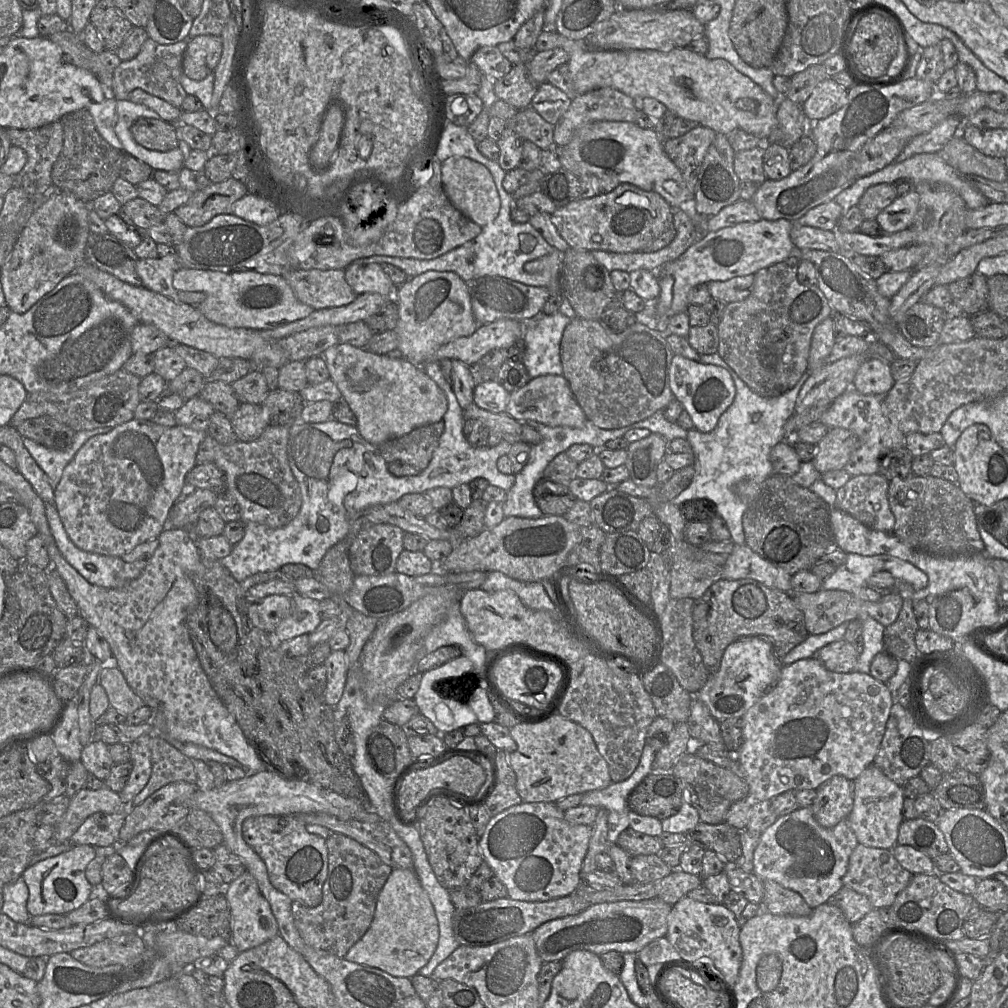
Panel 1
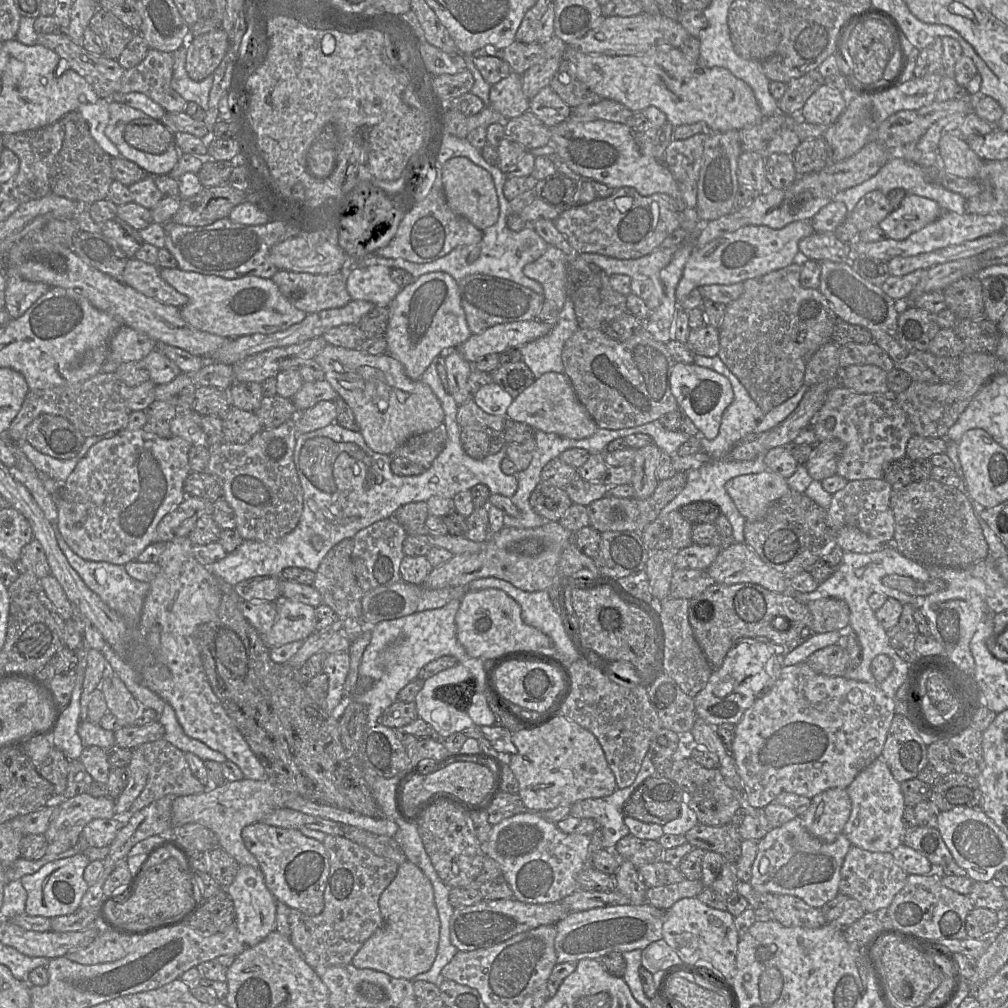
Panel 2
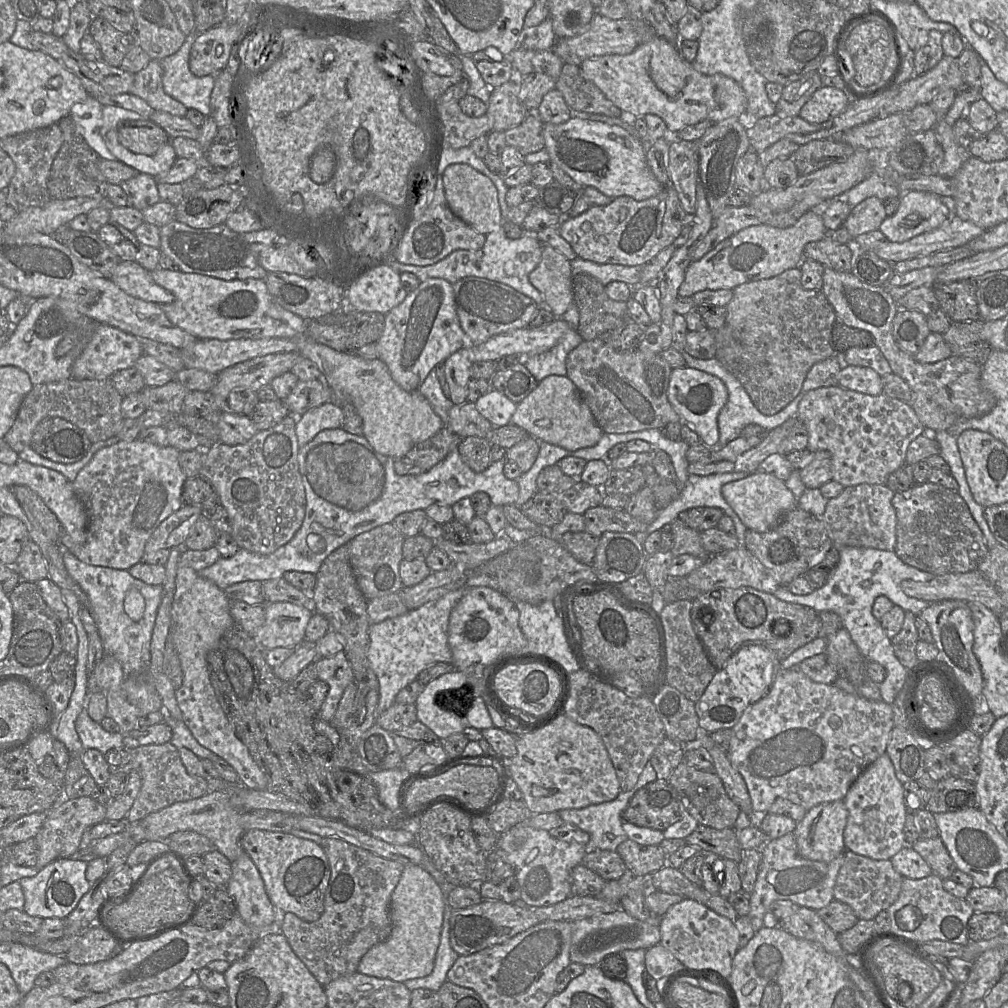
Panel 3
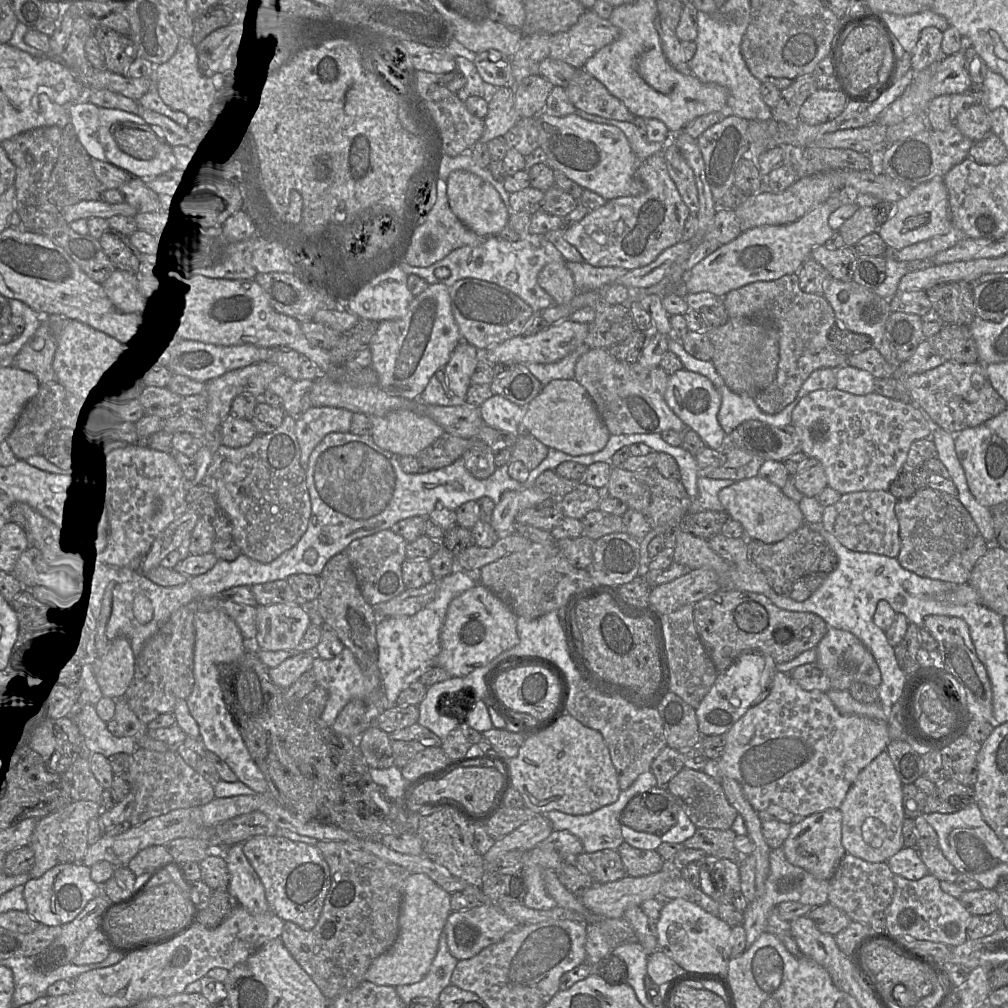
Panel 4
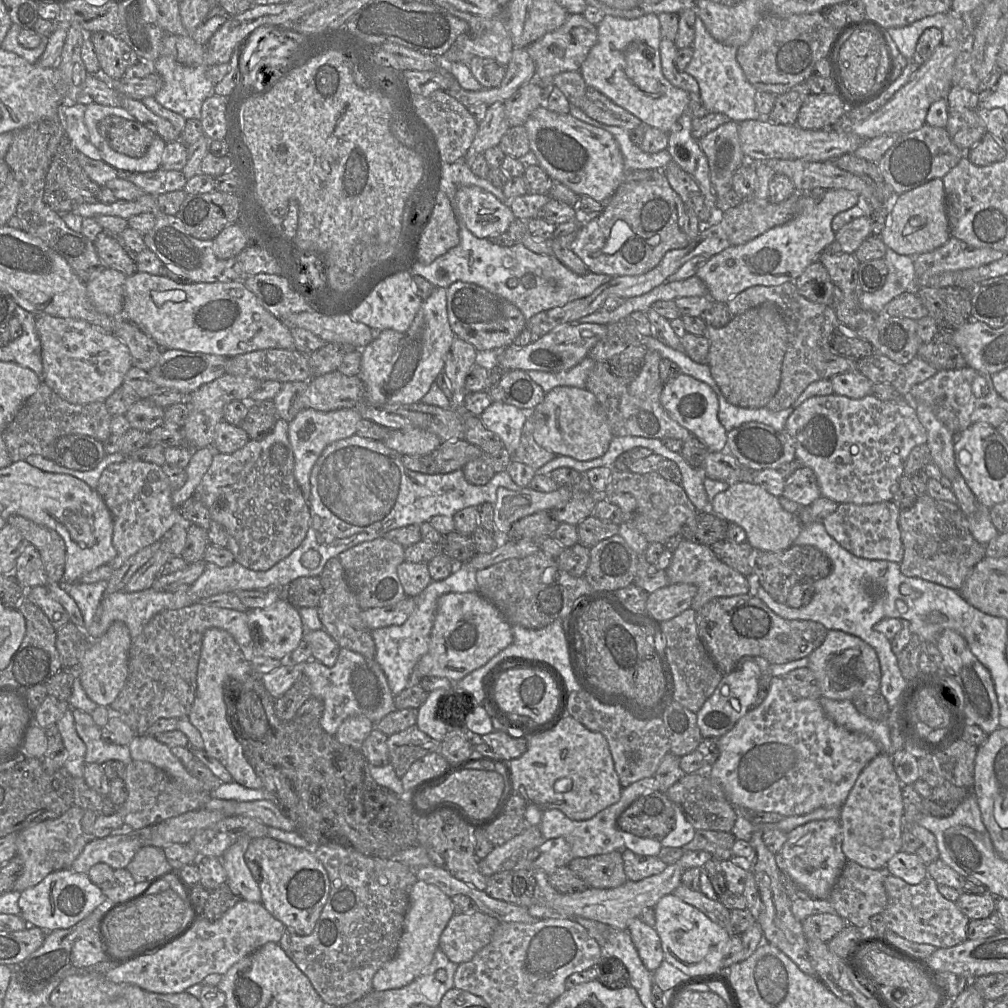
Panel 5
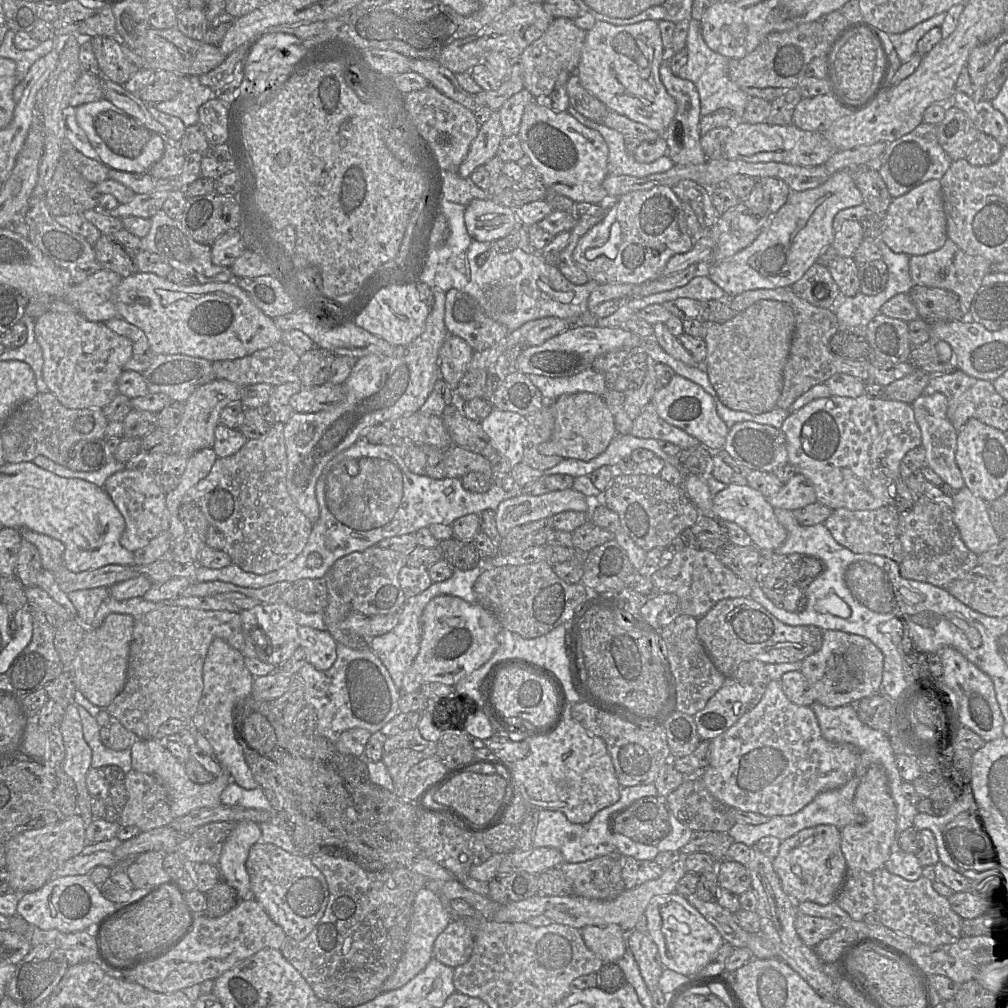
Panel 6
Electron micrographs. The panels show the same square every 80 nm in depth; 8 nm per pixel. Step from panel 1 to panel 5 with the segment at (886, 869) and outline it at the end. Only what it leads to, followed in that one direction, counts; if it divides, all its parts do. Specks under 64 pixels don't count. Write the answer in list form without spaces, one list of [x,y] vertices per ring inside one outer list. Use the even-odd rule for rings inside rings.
[[[847,861],[845,866],[833,887],[828,900],[848,924],[851,924],[860,930],[868,930],[870,918],[882,913],[887,904],[887,894],[884,887],[884,878],[888,875],[885,868],[869,869],[860,866],[853,861]]]

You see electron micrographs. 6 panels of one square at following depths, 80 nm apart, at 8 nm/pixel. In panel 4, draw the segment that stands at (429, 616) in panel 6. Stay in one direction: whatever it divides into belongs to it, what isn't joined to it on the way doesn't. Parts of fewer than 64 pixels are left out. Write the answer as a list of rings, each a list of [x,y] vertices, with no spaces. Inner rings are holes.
[[[476,584],[450,602],[440,631],[441,650],[435,658],[435,666],[444,668],[453,677],[465,677],[519,643],[516,625],[517,616],[514,612],[482,584]]]

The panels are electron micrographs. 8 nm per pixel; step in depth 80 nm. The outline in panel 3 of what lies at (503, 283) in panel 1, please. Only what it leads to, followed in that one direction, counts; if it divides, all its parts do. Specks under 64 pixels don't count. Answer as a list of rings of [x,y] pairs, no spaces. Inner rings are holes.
[[[475,276],[462,278],[453,284],[453,292],[460,325],[466,334],[467,345],[470,346],[480,345],[496,335],[529,326],[530,321],[535,317],[539,309],[539,306],[526,295],[508,285],[486,278]]]

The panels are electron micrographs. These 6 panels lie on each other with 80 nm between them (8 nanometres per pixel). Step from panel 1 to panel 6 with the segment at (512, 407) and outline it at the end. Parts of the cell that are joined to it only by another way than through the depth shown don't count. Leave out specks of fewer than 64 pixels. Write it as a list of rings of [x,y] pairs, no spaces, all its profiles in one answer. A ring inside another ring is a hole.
[[[593,393],[566,394],[553,403],[555,415],[551,439],[539,445],[544,455],[558,455],[564,459],[590,461],[602,454],[616,435],[614,417],[603,398]]]

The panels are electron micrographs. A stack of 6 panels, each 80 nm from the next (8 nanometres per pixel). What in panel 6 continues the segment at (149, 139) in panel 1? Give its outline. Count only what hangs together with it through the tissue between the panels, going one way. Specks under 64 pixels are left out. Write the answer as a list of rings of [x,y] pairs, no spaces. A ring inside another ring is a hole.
[[[112,110],[99,113],[93,126],[108,150],[122,158],[138,156],[153,133],[134,118]]]

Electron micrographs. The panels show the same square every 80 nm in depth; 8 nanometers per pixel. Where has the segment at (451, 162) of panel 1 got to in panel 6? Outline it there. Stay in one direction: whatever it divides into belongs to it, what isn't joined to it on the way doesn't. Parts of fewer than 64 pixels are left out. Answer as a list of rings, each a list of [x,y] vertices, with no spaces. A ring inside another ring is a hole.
[[[493,198],[473,199],[465,208],[464,220],[469,235],[479,242],[505,238],[519,223],[515,210],[498,204]]]

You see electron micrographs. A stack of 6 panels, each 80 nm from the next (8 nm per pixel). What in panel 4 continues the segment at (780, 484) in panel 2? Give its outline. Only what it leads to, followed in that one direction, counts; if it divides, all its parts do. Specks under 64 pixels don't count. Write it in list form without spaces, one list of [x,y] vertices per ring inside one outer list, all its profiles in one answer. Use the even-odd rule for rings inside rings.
[[[760,476],[737,481],[723,488],[718,496],[729,518],[741,523],[748,540],[773,544],[806,523],[799,504],[787,497],[781,488]]]

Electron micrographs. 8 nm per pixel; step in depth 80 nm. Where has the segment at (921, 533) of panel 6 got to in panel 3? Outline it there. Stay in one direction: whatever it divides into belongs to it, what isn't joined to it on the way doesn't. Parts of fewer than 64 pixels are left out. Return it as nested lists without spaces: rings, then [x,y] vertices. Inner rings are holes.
[[[929,481],[914,484],[892,498],[896,513],[897,556],[906,564],[935,576],[976,570],[989,549],[968,505],[958,492]]]

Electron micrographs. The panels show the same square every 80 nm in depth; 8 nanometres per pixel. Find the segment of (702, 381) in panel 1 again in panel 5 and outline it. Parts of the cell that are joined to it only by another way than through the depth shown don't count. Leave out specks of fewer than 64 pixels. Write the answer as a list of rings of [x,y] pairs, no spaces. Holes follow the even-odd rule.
[[[681,373],[664,384],[660,402],[668,415],[704,443],[709,451],[726,451],[728,432],[718,419],[718,398],[709,385]]]

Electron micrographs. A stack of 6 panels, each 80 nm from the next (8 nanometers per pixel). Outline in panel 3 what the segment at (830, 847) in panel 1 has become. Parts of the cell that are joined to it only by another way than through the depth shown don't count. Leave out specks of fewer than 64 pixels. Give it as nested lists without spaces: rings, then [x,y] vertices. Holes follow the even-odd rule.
[[[788,833],[782,837],[767,840],[761,848],[761,862],[754,889],[750,894],[750,910],[747,914],[754,933],[764,926],[764,916],[777,900],[793,903],[813,910],[819,910],[834,900],[833,890],[844,853],[829,862],[814,861],[802,857],[797,851],[795,836]]]

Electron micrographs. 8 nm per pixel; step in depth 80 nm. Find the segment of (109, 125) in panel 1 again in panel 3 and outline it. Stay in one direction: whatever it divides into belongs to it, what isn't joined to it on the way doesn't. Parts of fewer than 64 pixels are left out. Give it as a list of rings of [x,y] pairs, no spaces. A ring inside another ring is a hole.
[[[89,96],[85,101],[75,103],[69,115],[78,125],[86,142],[101,158],[115,160],[115,156],[109,151],[100,134],[103,123],[102,108],[96,98]]]

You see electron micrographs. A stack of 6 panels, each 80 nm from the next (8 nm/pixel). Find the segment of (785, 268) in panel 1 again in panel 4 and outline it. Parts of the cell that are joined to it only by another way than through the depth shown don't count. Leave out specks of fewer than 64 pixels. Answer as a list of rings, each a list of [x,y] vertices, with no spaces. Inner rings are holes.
[[[797,273],[732,290],[723,298],[723,305],[730,318],[758,319],[778,329],[779,362],[776,377],[753,398],[759,409],[766,414],[778,414],[791,404],[815,370],[838,369],[846,364],[847,357],[834,351],[828,342],[829,331],[837,323],[833,308],[823,295],[803,292]]]

